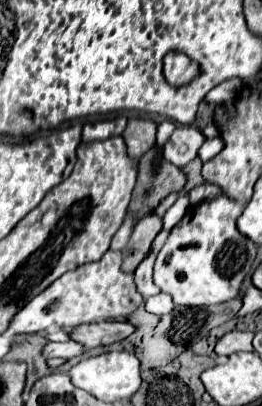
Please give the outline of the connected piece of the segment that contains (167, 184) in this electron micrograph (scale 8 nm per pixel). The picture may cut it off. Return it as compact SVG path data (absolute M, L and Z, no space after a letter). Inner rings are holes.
M153 147L149 153L145 153L139 161L139 175L137 175L137 185L133 191L133 199L129 205L129 211L139 213L139 219L147 213L151 213L155 209L155 205L159 203L159 199L163 199L165 195L169 195L171 191L181 191L187 177L185 173L163 161L163 167L159 169L157 175L151 173L151 163L153 157L159 153L157 147Z

